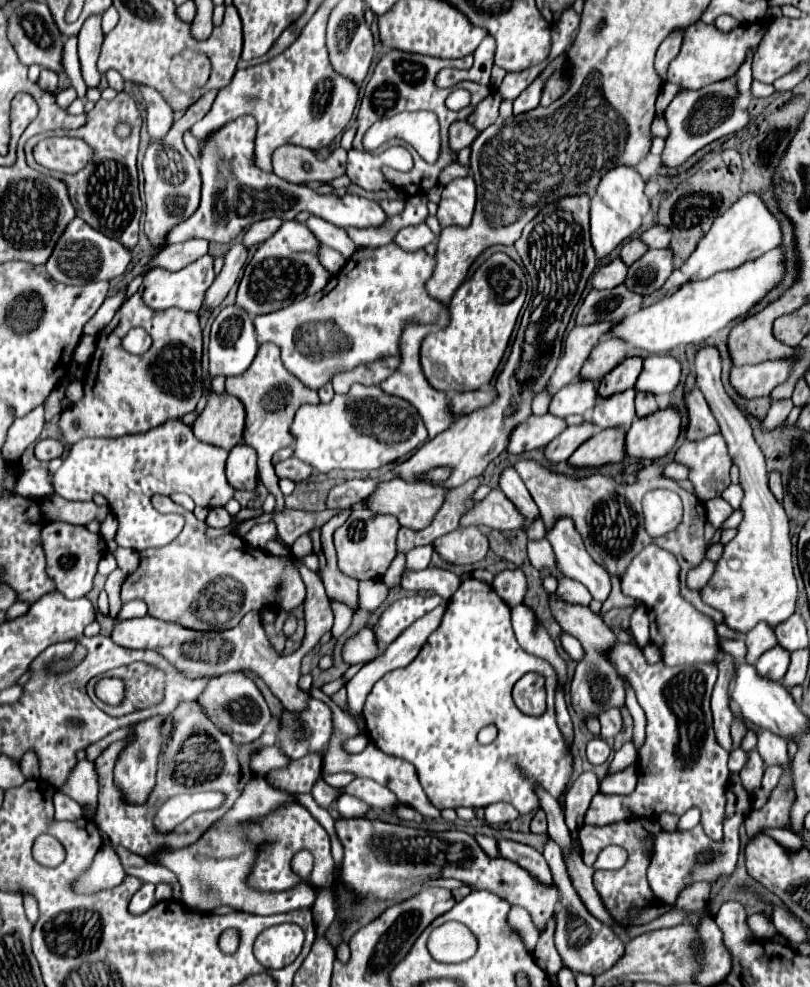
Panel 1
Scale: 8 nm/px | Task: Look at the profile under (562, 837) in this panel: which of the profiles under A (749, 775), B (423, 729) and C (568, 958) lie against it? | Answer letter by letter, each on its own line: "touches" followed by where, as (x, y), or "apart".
A: apart
B: touches (549, 793)
C: touches (557, 843)

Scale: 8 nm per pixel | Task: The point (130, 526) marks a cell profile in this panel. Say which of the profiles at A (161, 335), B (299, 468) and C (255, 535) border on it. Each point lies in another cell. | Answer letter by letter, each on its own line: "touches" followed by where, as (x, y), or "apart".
A: touches (124, 434)
B: apart
C: apart

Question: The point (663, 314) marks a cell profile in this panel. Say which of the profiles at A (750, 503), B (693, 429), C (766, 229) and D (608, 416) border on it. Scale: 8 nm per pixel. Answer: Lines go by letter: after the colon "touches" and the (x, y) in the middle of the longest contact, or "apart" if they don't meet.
A: touches (702, 343)
B: apart
C: touches (711, 276)
D: apart

